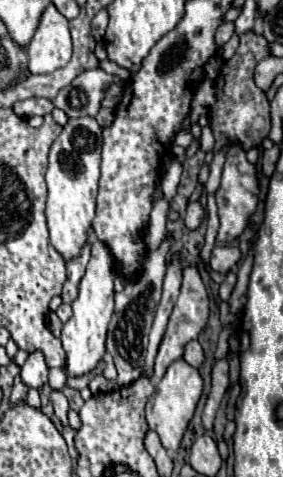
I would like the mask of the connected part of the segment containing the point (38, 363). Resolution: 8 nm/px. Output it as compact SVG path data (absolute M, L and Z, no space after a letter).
M34 352L28 356L28 360L22 366L20 378L28 388L36 388L36 390L40 390L44 384L48 384L48 366L44 362L42 352Z

